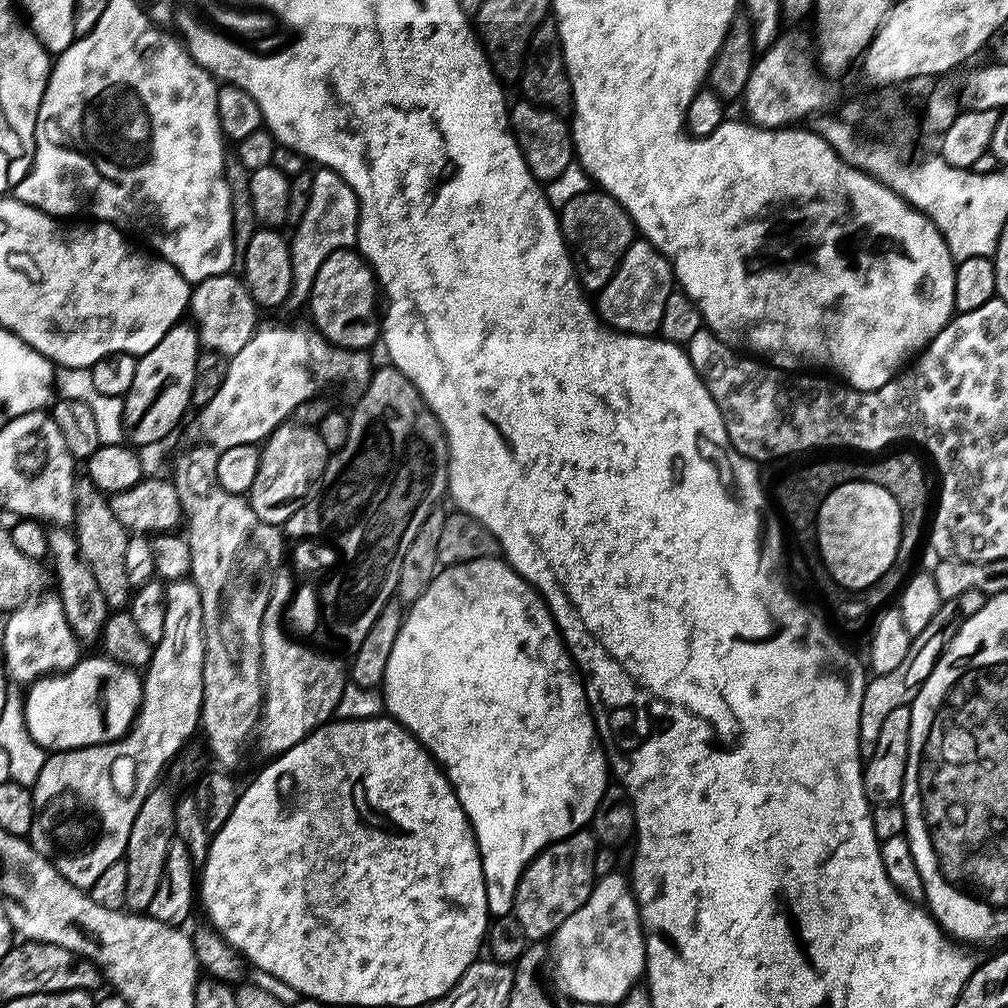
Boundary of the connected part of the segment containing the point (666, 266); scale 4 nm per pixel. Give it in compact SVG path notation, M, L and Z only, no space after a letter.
M636 238L616 265L616 273L610 278L608 285L598 294L598 315L609 328L617 328L620 332L629 332L635 336L651 336L660 331L662 309L666 307L666 298L670 298L673 291L674 277L668 259L647 240Z

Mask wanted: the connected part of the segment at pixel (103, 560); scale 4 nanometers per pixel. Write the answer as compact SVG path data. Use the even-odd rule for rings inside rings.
M87 478L77 479L76 482L76 519L74 521L76 541L80 547L82 558L86 558L86 566L90 566L90 574L98 581L98 590L102 590L102 598L106 598L109 609L120 610L129 603L130 589L126 578L126 546L130 539L127 528L114 518L114 512L108 506L108 496L101 492L91 480Z

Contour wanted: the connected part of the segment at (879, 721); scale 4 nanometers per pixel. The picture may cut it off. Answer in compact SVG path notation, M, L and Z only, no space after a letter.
M968 590L966 594L958 594L958 598L943 601L938 614L934 614L934 618L930 618L930 626L926 626L926 630L922 630L922 634L913 636L912 645L905 660L902 661L902 666L898 666L890 674L872 676L865 683L860 725L858 726L861 761L867 762L874 754L874 746L878 746L878 734L882 734L882 726L888 715L894 710L911 705L913 698L920 693L920 688L926 682L926 678L930 678L930 670L934 670L940 653L952 641L952 636L960 628L961 622L967 616L978 614L978 610L982 610L985 599L984 593L978 590Z

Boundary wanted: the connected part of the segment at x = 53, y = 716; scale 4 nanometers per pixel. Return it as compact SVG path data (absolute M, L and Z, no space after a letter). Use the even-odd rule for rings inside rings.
M103 654L85 655L73 668L52 673L51 676L41 676L27 687L23 697L25 722L32 740L36 736L68 736L68 740L72 740L72 736L108 736L115 743L132 727L142 696L143 679L135 669Z

